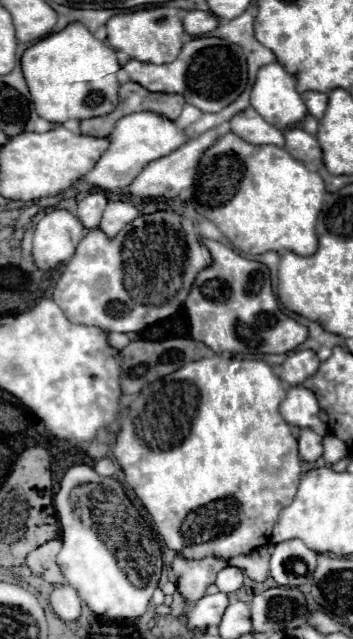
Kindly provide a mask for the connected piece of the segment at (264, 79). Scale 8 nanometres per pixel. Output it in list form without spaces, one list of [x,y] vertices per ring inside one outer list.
[[[278,62],[260,68],[250,92],[250,106],[268,124],[286,130],[306,116],[306,106],[296,92],[296,80]]]

